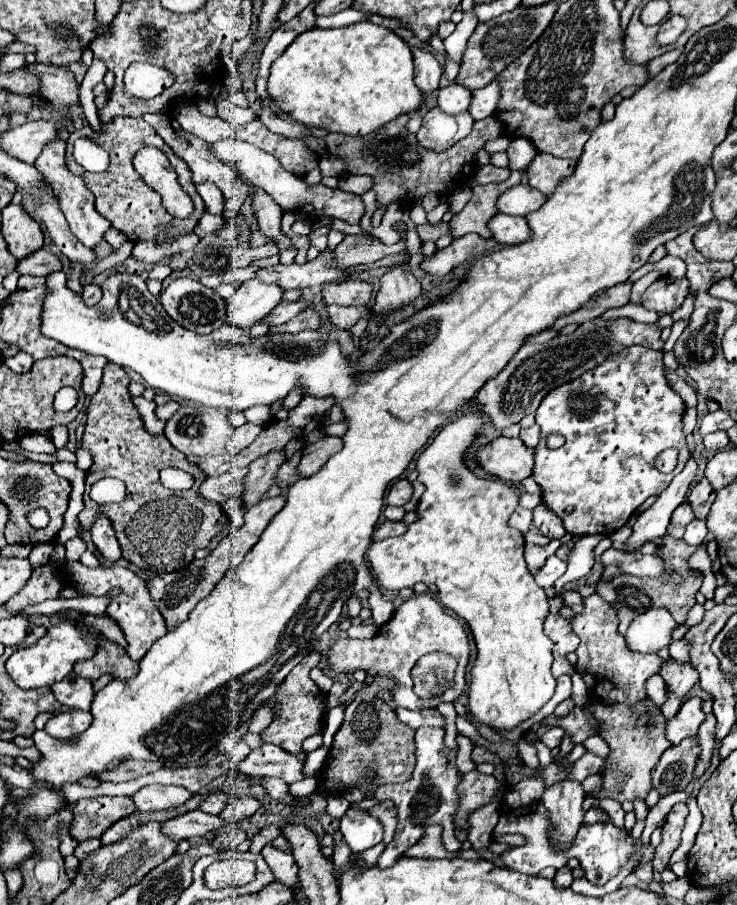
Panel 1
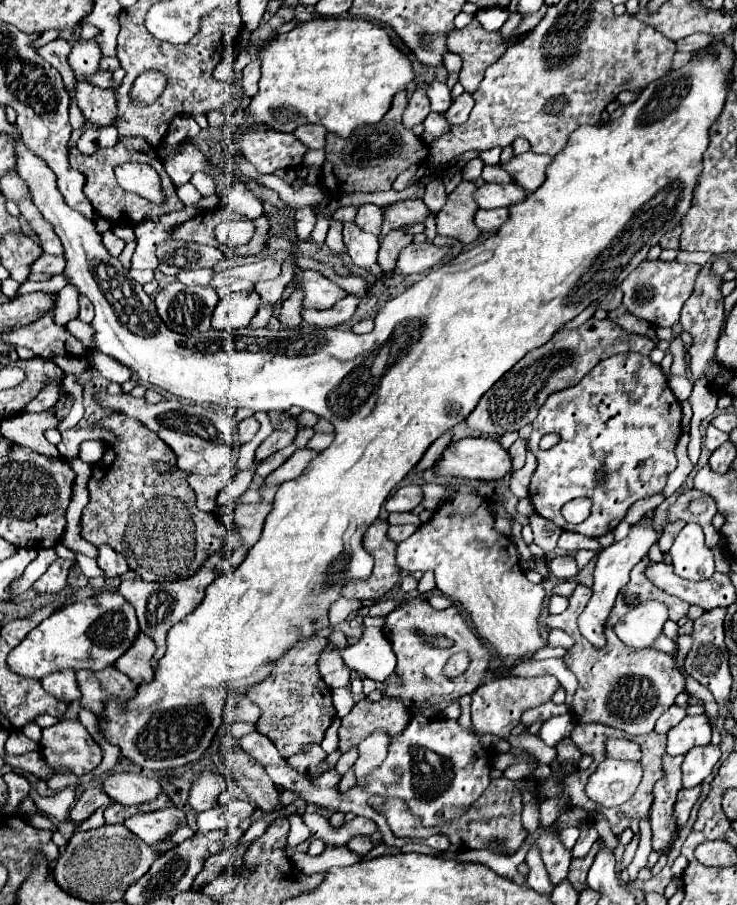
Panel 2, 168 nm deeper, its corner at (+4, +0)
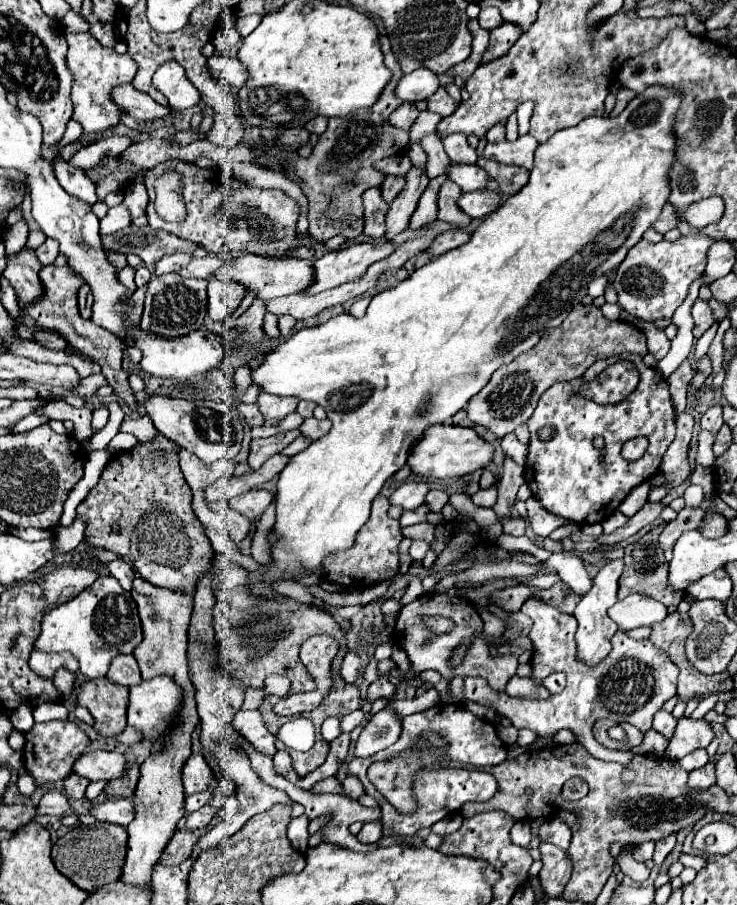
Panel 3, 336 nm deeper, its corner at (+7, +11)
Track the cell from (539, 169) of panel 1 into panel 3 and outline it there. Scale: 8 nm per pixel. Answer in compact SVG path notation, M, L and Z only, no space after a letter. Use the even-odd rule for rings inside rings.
M526 134L526 136L520 136L516 142L504 140L498 144L486 144L484 156L494 158L496 162L502 162L502 164L520 166L520 168L530 170L536 148L538 148L538 142L530 134Z

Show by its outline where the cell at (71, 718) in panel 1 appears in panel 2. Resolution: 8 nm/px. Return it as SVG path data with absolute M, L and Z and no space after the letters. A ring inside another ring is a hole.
M63 719L43 729L39 749L53 773L63 775L91 773L103 759L101 747L77 719Z

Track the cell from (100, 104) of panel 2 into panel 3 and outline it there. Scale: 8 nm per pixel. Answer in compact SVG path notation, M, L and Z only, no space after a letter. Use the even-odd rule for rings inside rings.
M122 84L120 88L114 88L112 100L126 116L132 116L138 122L164 118L170 114L168 106L160 106L146 92L136 90L132 84Z

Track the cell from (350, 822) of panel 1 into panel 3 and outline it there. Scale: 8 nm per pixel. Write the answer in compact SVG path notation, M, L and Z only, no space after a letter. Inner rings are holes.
M366 822L362 826L362 830L358 832L356 836L360 842L366 842L366 844L372 844L372 842L378 842L382 838L382 824L378 822Z

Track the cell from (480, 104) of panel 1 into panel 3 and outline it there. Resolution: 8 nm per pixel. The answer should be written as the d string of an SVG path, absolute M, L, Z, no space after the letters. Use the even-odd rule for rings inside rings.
M438 88L438 92L428 98L428 110L430 110L430 112L436 112L436 114L440 114L440 116L448 116L448 114L452 114L456 108L458 108L456 100L454 100L444 88Z

